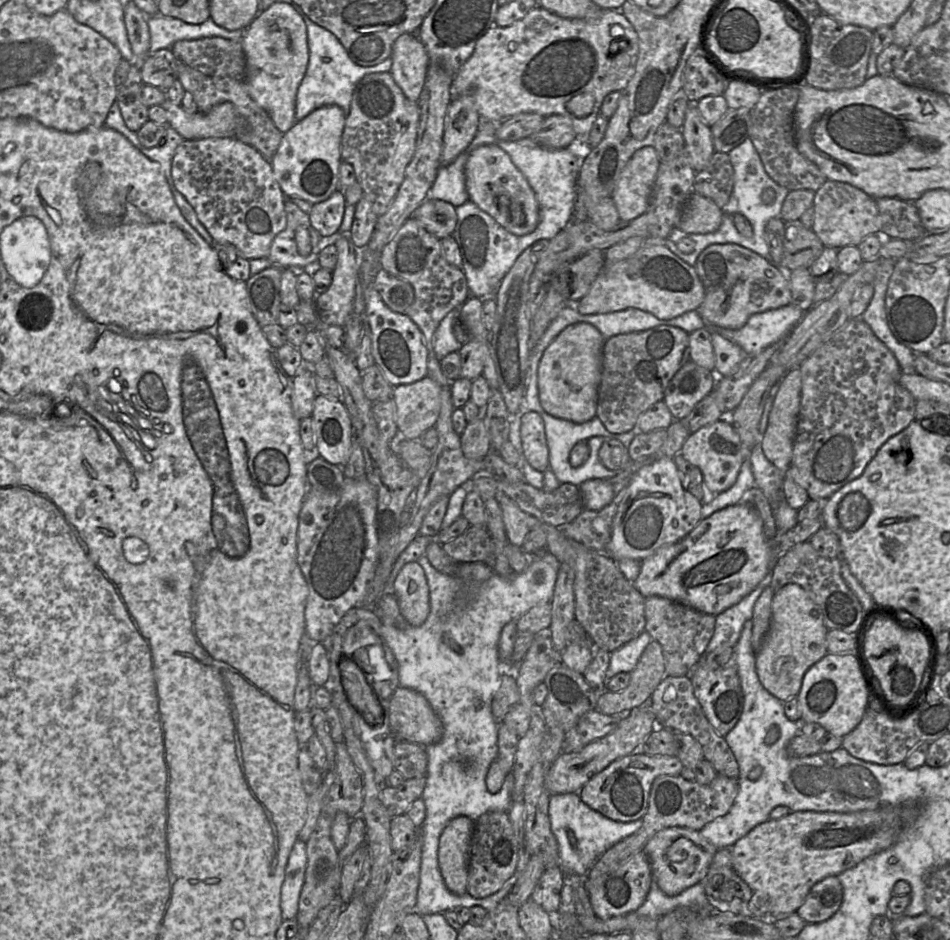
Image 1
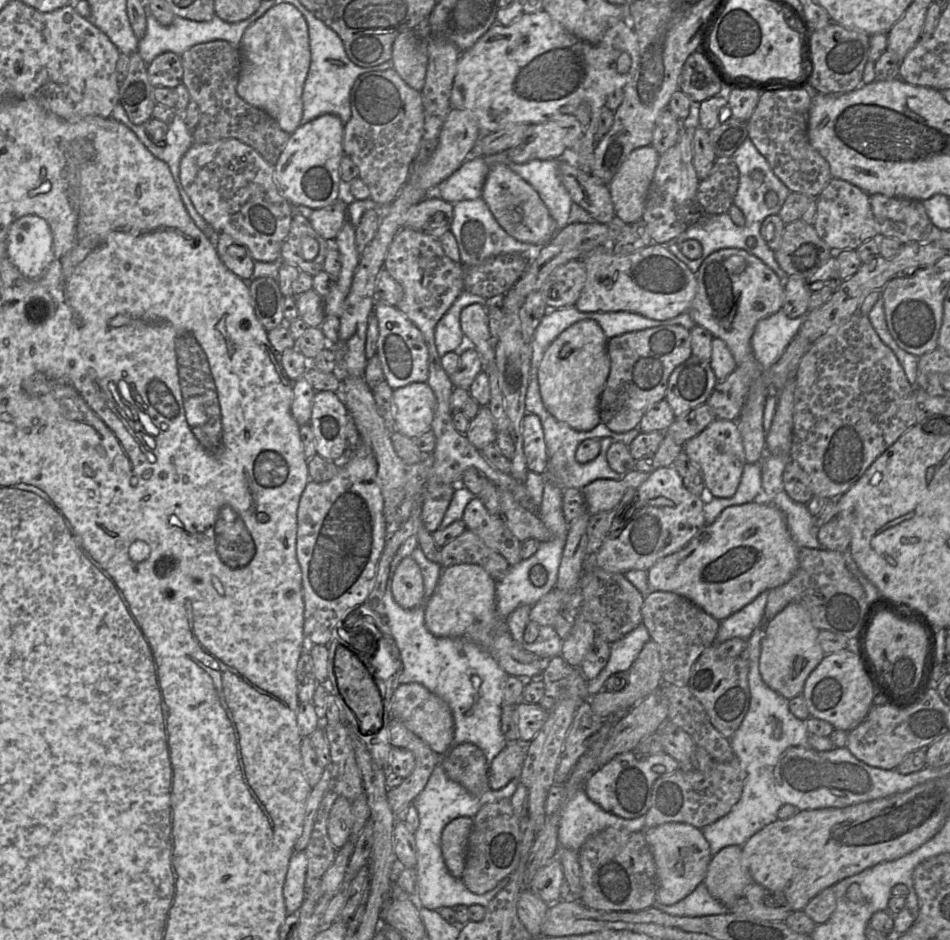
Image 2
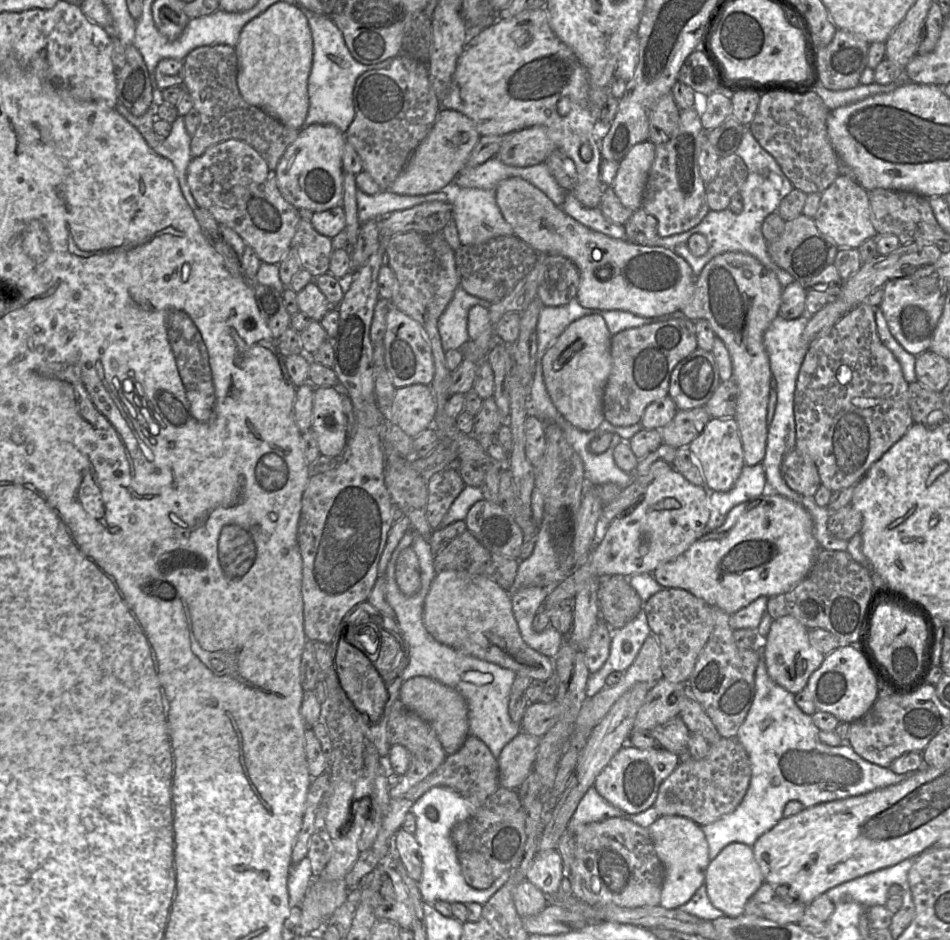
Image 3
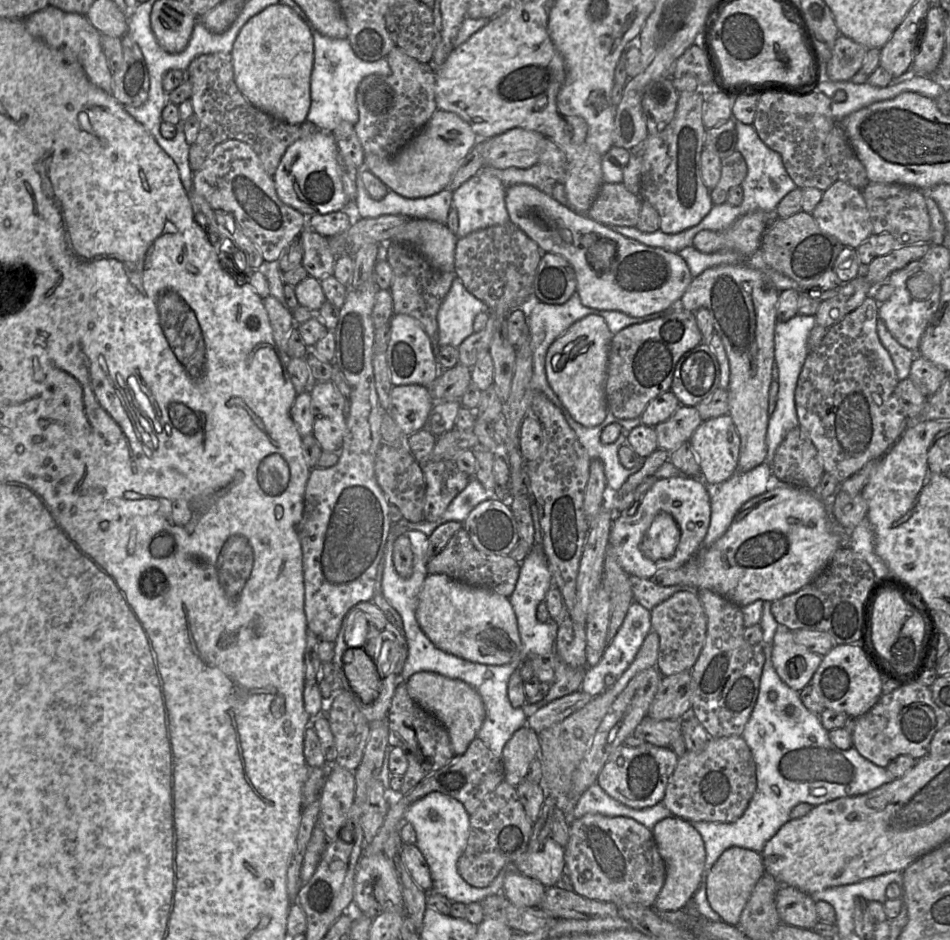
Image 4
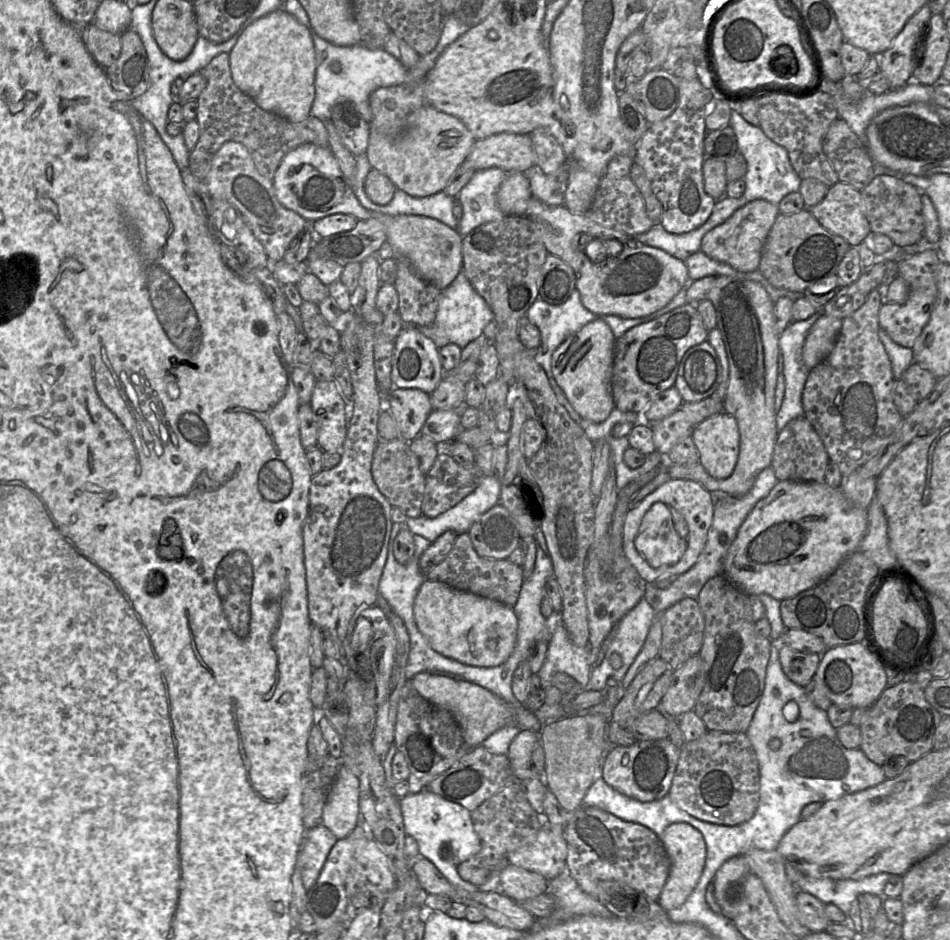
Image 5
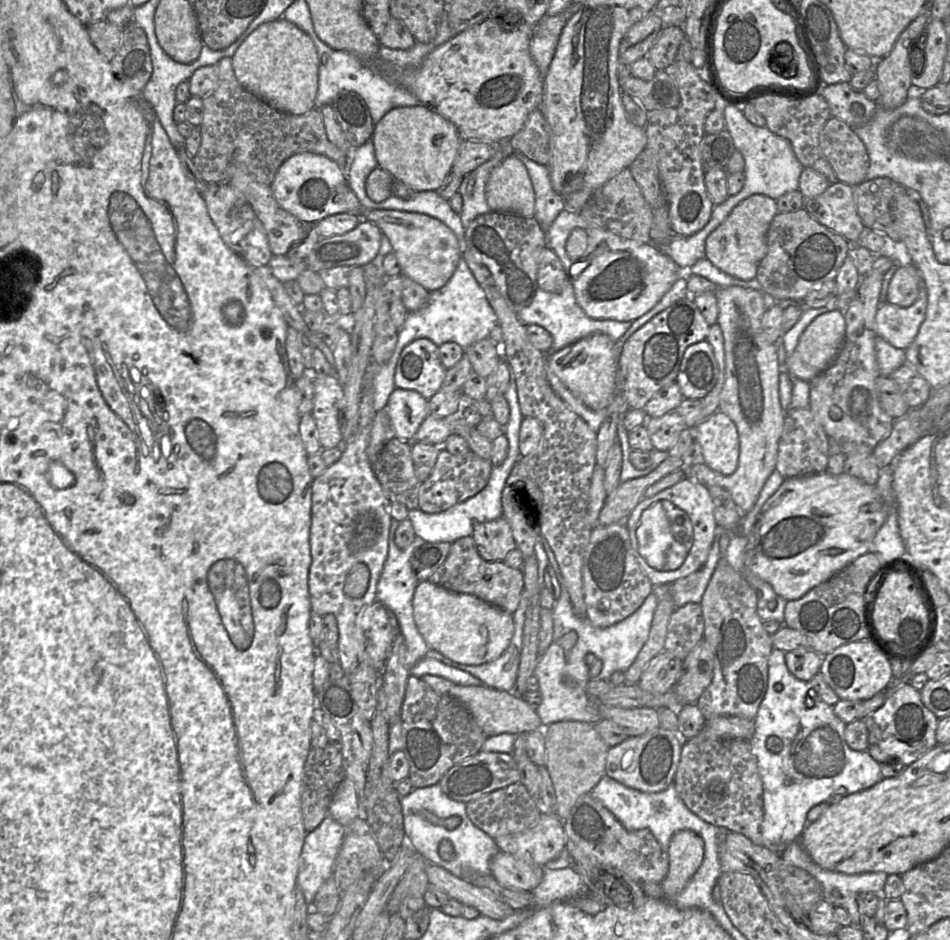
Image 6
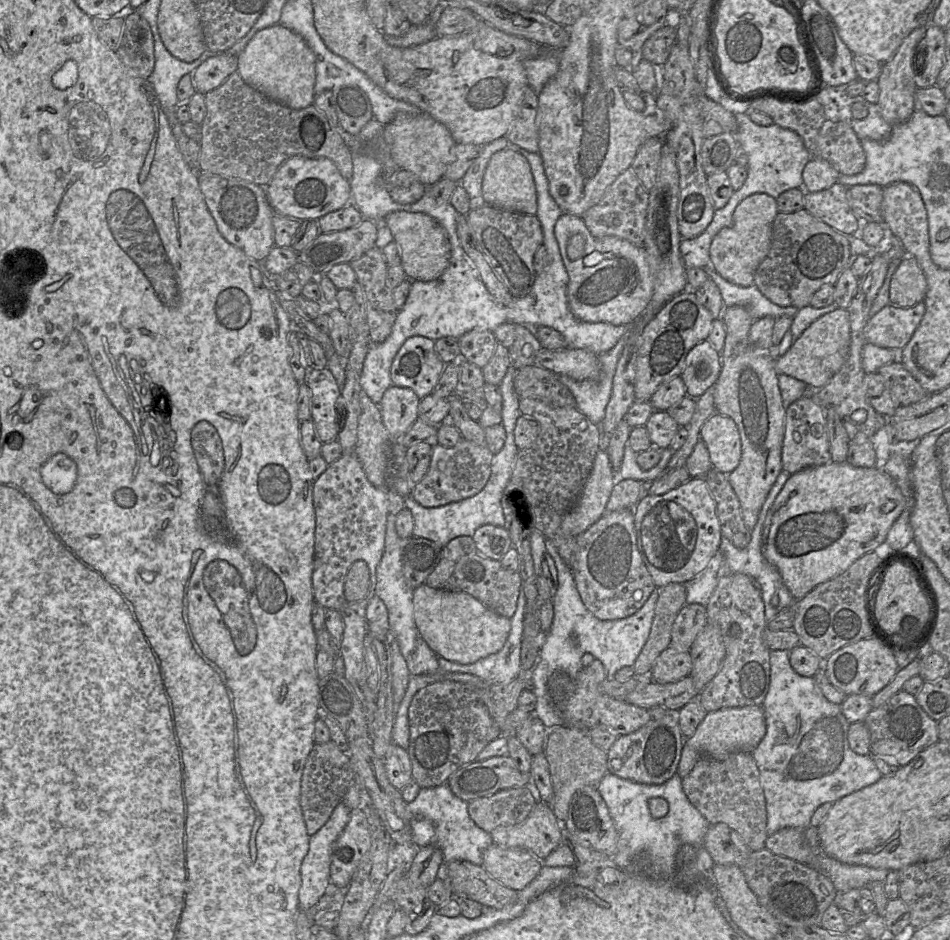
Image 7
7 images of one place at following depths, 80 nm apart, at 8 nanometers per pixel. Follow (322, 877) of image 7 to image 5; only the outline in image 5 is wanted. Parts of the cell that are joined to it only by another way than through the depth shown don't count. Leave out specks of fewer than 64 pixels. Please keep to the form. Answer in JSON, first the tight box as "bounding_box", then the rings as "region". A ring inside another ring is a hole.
{"bounding_box":[297,824,338,891],"region":[[[318,824],[305,832],[297,867],[300,870],[306,891],[316,882],[332,847],[337,841],[338,838],[323,824]]]}

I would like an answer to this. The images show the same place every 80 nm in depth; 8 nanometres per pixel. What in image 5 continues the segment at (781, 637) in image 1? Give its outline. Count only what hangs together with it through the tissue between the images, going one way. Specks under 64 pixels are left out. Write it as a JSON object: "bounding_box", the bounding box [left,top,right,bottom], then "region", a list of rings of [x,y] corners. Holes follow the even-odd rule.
{"bounding_box":[777,643,821,688],"region":[[[783,643],[777,645],[783,672],[793,683],[804,688],[813,679],[821,655],[798,652]]]}

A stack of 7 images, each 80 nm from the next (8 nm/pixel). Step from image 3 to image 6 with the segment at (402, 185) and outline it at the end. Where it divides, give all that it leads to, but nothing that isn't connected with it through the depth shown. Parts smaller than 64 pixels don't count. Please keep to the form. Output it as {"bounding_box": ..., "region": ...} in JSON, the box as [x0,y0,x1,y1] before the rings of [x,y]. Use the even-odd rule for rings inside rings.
{"bounding_box":[373,103,463,192],"region":[[[419,103],[387,112],[374,125],[373,141],[378,167],[388,171],[415,192],[436,191],[451,172],[463,139],[456,126]]]}

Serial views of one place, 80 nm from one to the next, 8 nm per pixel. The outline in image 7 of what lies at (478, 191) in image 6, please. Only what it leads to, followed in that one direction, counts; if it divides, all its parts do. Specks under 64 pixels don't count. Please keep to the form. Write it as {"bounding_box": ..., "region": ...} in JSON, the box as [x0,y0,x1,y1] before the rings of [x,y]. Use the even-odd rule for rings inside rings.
{"bounding_box":[460,136,508,210],"region":[[[504,136],[483,145],[479,155],[460,181],[460,186],[465,189],[469,196],[470,210],[475,210],[486,205],[482,196],[482,182],[486,167],[491,157],[496,152],[506,149],[508,143],[508,139]]]}

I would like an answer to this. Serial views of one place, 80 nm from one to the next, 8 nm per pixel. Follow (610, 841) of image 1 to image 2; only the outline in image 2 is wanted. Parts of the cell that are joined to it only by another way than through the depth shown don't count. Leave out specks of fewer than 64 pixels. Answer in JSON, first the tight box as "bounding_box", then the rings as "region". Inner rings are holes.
{"bounding_box":[545,785,645,852],"region":[[[553,785],[551,787],[546,798],[545,811],[547,818],[559,813],[559,847],[577,852],[588,838],[609,827],[628,832],[643,831],[645,827],[645,815],[635,819],[625,819],[606,812],[599,805],[591,801],[583,789],[575,792],[574,795],[568,799],[565,785]]]}

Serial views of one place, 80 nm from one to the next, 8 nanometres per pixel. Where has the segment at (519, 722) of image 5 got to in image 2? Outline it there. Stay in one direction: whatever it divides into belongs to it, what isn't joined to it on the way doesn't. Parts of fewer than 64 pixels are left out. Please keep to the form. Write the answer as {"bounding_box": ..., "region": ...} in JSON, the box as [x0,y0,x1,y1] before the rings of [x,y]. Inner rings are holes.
{"bounding_box":[390,682,454,755],"region":[[[417,682],[400,684],[390,702],[390,716],[424,740],[433,751],[445,755],[453,746],[454,720],[448,704]]]}

